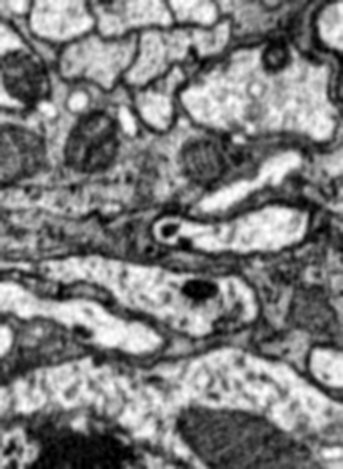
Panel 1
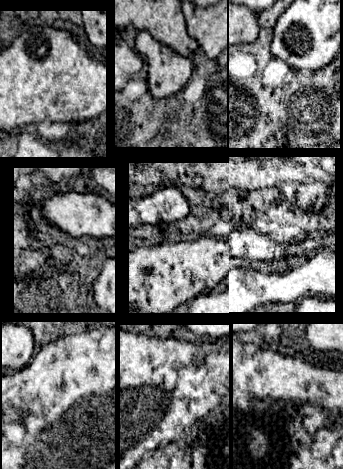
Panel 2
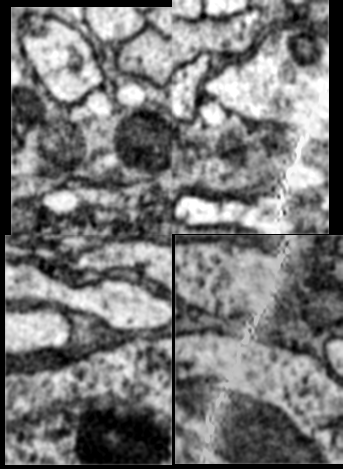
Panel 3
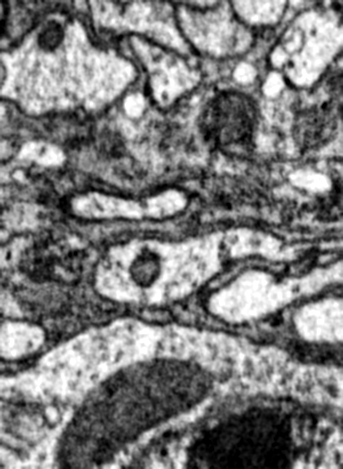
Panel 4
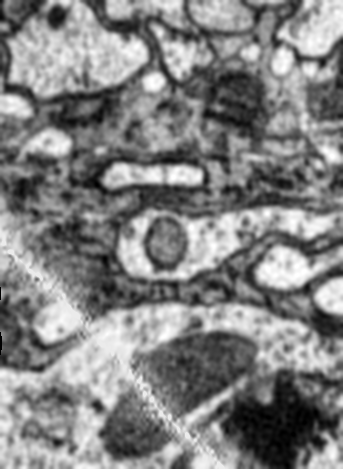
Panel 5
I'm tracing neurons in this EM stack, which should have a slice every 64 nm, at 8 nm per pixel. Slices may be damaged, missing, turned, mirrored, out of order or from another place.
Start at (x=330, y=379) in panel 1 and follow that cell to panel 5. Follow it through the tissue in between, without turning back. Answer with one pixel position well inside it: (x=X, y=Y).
(x=53, y=324)

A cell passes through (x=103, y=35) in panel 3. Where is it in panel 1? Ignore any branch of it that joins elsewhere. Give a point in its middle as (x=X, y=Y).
(x=57, y=14)

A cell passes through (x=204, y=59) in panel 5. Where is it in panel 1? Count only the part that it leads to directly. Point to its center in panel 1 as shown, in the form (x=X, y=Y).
(x=154, y=106)

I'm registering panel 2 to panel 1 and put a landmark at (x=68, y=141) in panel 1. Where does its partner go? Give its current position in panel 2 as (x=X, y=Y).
(x=258, y=102)

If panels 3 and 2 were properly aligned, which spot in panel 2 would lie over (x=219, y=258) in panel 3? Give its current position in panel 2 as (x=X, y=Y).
(x=163, y=256)

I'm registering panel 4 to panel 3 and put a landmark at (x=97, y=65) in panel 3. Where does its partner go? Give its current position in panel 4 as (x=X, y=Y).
(x=275, y=44)

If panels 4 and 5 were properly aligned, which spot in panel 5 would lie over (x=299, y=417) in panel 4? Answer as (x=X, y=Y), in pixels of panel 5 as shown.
(x=321, y=386)

